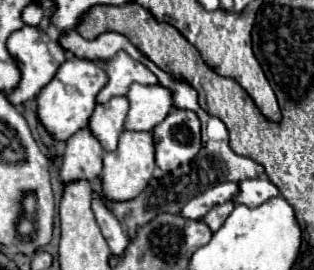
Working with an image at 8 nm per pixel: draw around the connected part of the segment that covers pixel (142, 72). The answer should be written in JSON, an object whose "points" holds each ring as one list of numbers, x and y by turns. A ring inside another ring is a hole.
{"points":[[118,51,112,59,104,61,104,71,108,75,108,83,98,93,98,103,106,103,112,97,126,95,132,83,140,83,140,85,158,83,154,73,148,67,144,67,140,61,134,61,126,51]]}

